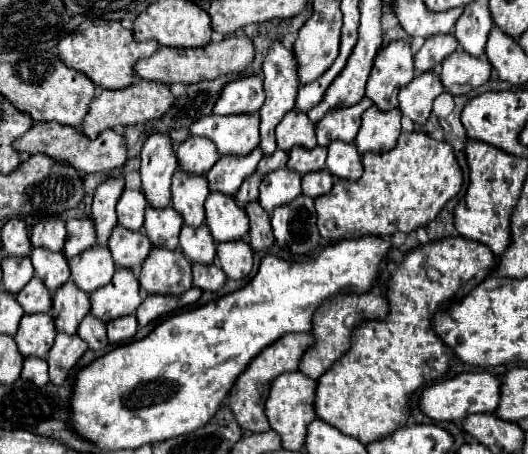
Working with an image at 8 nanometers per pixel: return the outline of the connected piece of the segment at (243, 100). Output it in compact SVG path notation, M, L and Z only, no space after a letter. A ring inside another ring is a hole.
M250 76L236 82L226 84L226 92L218 98L214 106L214 114L230 116L230 114L254 114L264 104L262 76Z

